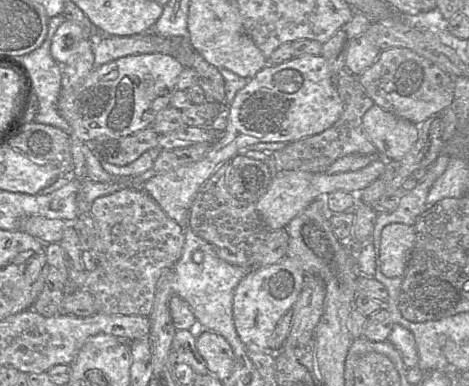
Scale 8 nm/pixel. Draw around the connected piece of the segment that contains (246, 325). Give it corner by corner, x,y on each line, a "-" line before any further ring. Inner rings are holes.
291,259
248,271
233,296
233,321
236,332
249,351
269,351
268,340
282,316
292,309
298,298
305,275

